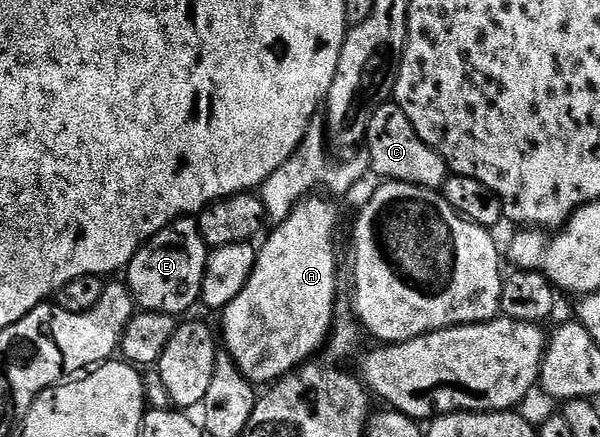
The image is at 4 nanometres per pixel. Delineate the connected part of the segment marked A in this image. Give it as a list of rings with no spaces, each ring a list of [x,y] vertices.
[[[325,197],[302,199],[282,223],[272,228],[269,240],[260,244],[251,281],[243,285],[243,293],[239,293],[239,297],[235,297],[220,316],[219,335],[224,350],[254,385],[276,383],[290,371],[296,371],[301,364],[310,362],[316,356],[313,354],[317,350],[318,354],[326,346],[335,322],[333,306],[337,303],[337,247],[333,244],[337,211],[328,202],[332,203]]]

